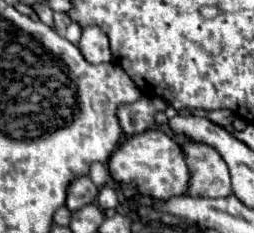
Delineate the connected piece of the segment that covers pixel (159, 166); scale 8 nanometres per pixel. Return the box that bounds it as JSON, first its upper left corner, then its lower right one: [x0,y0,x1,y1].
[107,129,189,201]

